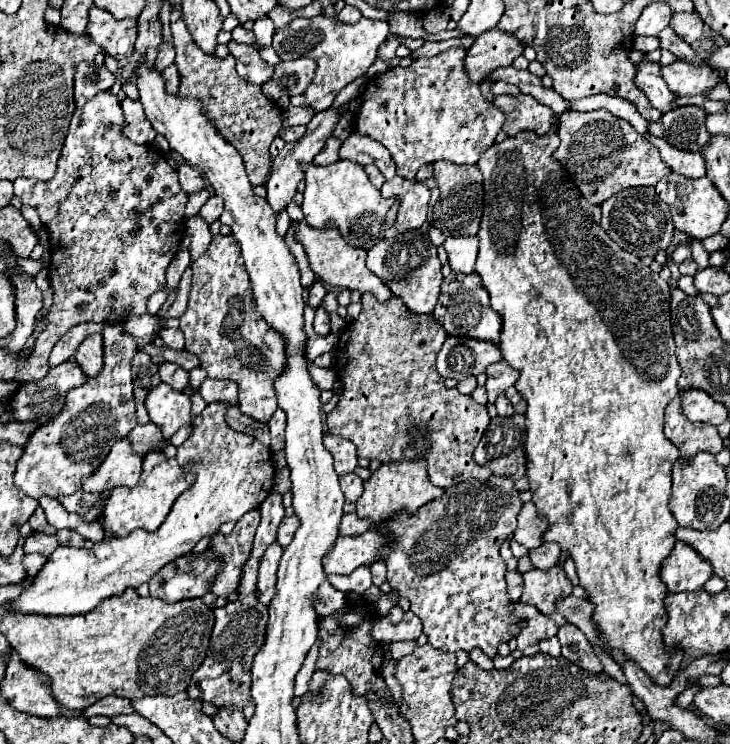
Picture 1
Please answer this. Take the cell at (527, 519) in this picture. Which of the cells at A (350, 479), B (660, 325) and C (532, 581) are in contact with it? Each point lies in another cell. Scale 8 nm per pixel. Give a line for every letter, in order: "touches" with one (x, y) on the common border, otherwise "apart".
A: apart
B: touches (543, 517)
C: apart

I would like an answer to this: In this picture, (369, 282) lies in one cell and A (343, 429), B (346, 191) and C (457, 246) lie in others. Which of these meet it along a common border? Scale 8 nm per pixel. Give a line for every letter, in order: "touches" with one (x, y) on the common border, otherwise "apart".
A: touches (376, 297)
B: touches (338, 230)
C: apart

